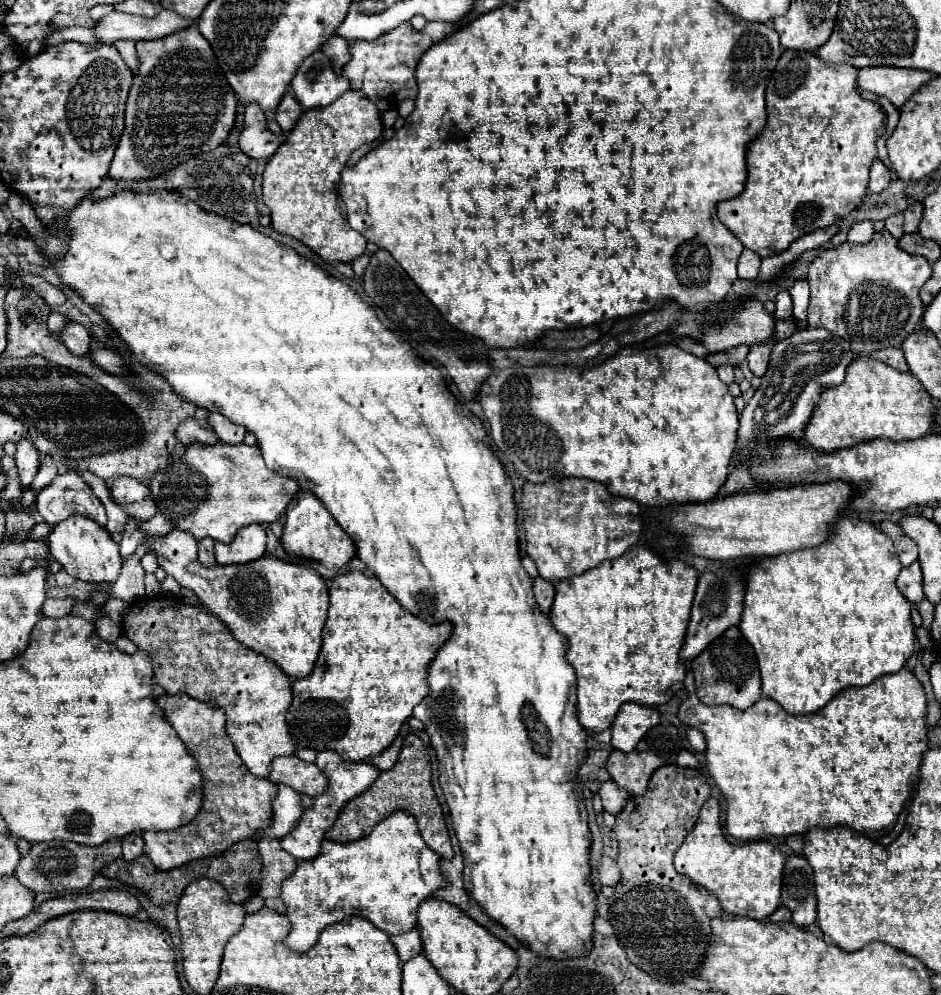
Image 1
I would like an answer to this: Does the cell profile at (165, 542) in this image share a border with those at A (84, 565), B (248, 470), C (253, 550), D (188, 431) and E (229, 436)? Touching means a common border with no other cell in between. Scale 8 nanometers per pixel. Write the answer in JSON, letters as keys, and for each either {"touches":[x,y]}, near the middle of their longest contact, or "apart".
{"A":{"touches":[120,552]},"B":{"touches":[187,531]},"C":{"touches":[240,563]},"D":"apart","E":"apart"}

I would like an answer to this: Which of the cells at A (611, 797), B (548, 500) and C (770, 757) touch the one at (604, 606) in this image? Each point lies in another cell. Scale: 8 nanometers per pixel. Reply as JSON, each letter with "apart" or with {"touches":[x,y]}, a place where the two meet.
{"A":"apart","B":{"touches":[598,564]},"C":{"touches":[684,680]}}

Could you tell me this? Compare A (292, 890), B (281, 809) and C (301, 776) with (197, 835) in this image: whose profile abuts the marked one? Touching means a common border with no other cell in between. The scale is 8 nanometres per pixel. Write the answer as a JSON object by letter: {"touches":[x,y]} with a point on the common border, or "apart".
{"A":"apart","B":{"touches":[272,813]},"C":{"touches":[272,781]}}

